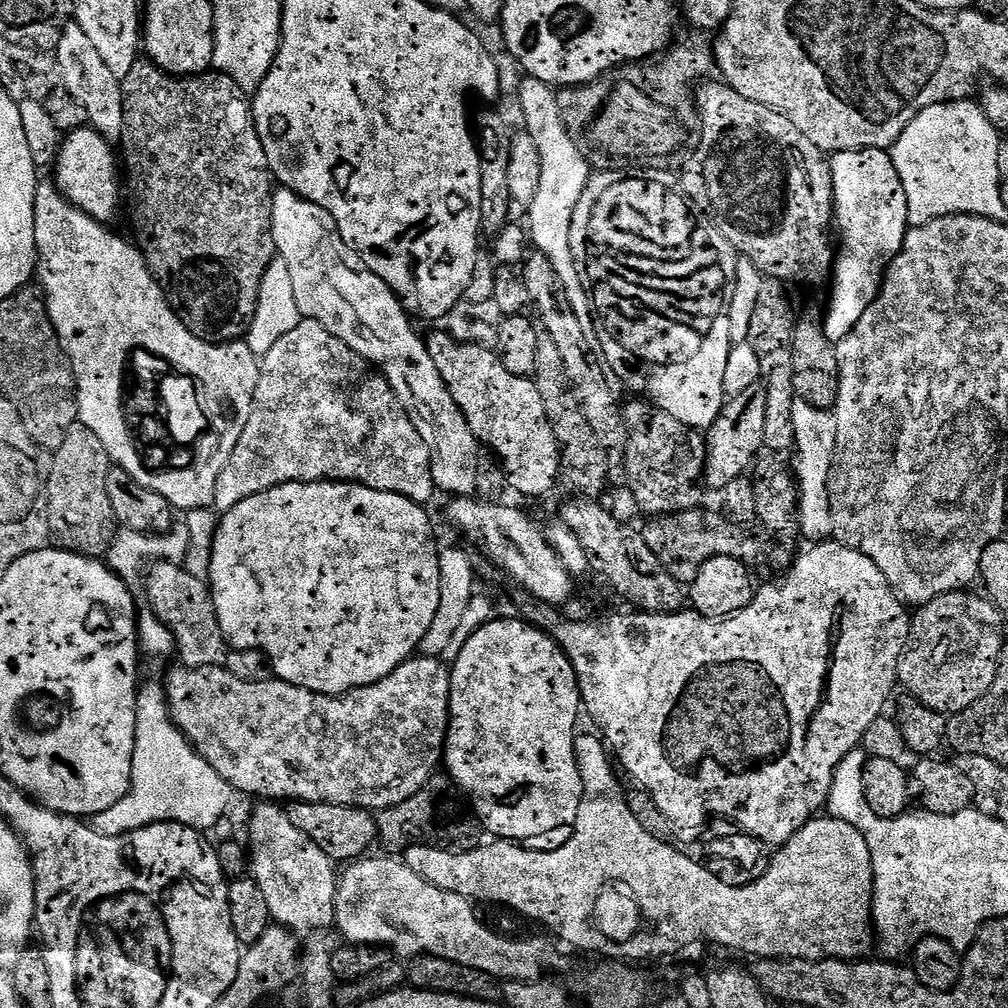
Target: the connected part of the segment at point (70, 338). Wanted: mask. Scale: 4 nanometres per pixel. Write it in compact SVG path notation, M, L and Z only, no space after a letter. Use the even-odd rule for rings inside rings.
M44 182L36 185L36 201L34 202L34 242L36 243L35 279L38 287L48 301L50 322L60 339L60 345L72 363L72 373L76 379L76 401L80 411L78 420L102 441L113 465L126 474L138 478L144 486L162 494L173 509L187 514L199 508L212 508L216 503L216 483L222 474L220 456L216 456L216 464L208 464L208 468L196 468L196 472L172 472L168 480L156 480L156 476L144 476L144 468L136 464L136 456L132 456L132 444L128 444L128 436L124 436L124 420L120 420L120 360L126 359L124 352L132 348L132 344L148 344L148 348L156 348L156 352L164 352L164 356L172 356L176 360L178 370L185 376L199 382L205 388L213 388L221 392L224 384L232 388L232 396L236 396L236 408L244 408L244 416L250 416L254 402L254 390L260 377L260 360L248 349L247 343L211 344L198 338L178 318L178 314L168 305L168 300L160 289L160 283L152 276L148 264L139 248L128 244L120 236L111 232L111 227L97 222L84 215L80 209L62 195L55 183Z

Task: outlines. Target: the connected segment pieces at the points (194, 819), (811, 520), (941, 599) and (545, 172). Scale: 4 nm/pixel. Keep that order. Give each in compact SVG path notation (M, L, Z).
M141 683L136 693L136 745L132 763L132 785L126 798L94 818L94 827L97 832L107 836L121 836L151 824L184 824L197 830L212 830L218 818L226 814L226 802L229 801L232 790L222 774L218 774L218 770L214 770L214 766L210 766L206 758L198 755L191 742L172 721L172 715L168 713L168 693L165 685Z
M799 398L792 404L792 417L796 439L794 479L798 485L798 532L800 528L801 534L808 542L824 542L832 534L828 475L832 469L832 452L836 448L838 438L836 417L829 409L818 408Z
M972 590L947 592L934 598L929 604L919 605L910 620L908 647L900 655L900 665L896 671L898 684L907 695L918 698L930 710L945 714L955 714L974 706L990 690L1000 665L1000 651L1006 642L1004 624L1006 617L987 595L975 596Z
M524 78L520 84L520 112L524 115L523 127L534 138L534 146L538 146L538 154L542 160L542 182L538 182L538 194L534 194L532 203L527 205L528 228L532 231L535 251L541 252L552 264L556 278L564 290L564 297L570 302L570 310L578 320L588 320L592 315L592 307L584 287L580 285L578 270L574 266L574 258L570 250L570 226L574 218L574 210L578 206L578 198L586 190L590 179L590 165L574 146L574 142L566 134L566 126L558 114L558 102L553 85L542 84L539 80Z

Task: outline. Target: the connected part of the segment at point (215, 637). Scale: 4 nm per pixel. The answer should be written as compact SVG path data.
M156 562L146 572L146 599L154 614L174 634L178 656L190 668L215 668L227 661L228 643L218 626L212 590L207 580L194 578L180 564Z

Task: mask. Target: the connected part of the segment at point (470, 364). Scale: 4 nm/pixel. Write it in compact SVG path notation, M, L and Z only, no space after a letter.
M447 330L427 333L426 343L430 358L434 358L434 366L438 366L438 374L442 374L442 382L446 382L454 402L458 402L458 410L462 410L470 430L477 441L492 450L500 460L508 475L509 489L513 493L521 492L524 496L544 496L552 487L555 489L560 479L560 451L556 445L554 430L550 430L546 410L542 407L542 398L538 394L535 379L510 374L510 370L502 366L493 349L458 342Z

